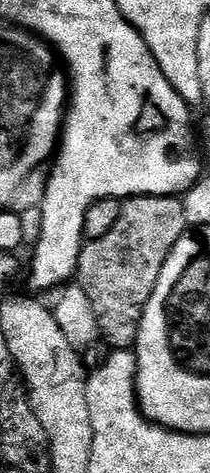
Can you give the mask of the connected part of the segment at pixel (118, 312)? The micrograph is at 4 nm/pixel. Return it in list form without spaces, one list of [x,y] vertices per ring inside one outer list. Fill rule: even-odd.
[[[177,196],[131,197],[122,201],[120,219],[116,219],[108,235],[83,244],[78,256],[76,284],[84,291],[84,295],[88,295],[88,303],[92,303],[101,340],[106,340],[111,350],[133,350],[137,346],[140,323],[144,319],[148,299],[152,299],[152,291],[156,291],[160,271],[164,271],[164,263],[168,255],[172,255],[172,247],[176,247],[178,240],[187,232],[184,207]]]

